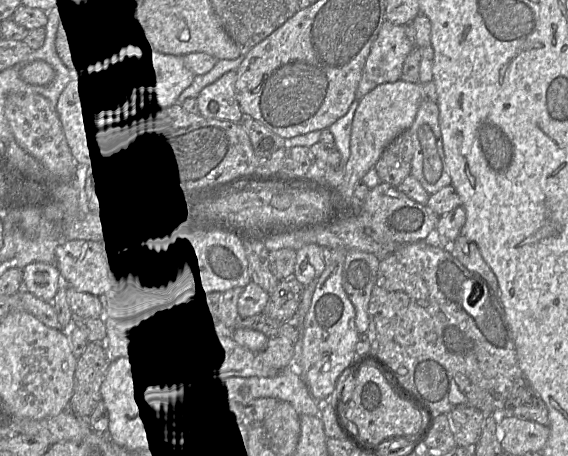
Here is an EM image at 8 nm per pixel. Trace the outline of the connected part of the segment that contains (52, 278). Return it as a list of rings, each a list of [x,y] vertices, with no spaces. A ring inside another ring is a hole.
[[[32,262],[23,269],[23,288],[51,302],[59,289],[59,270],[54,263]]]

